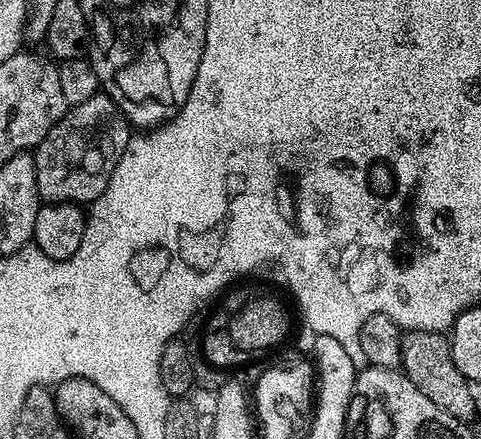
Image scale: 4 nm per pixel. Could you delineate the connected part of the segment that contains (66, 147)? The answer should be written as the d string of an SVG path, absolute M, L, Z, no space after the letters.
M99 91L85 102L71 106L54 127L40 140L34 150L36 178L41 202L66 203L73 201L81 207L98 200L122 151L126 151L133 130L124 117L124 112L107 92Z

